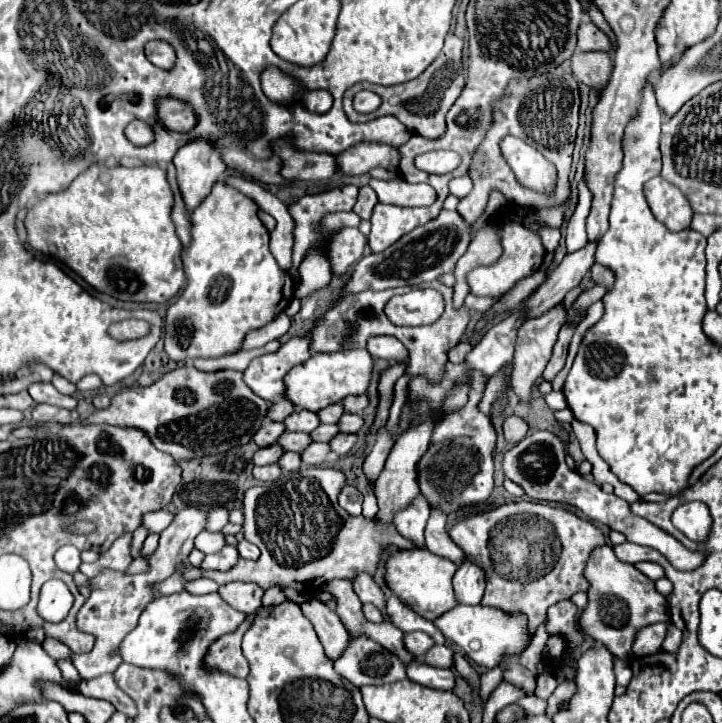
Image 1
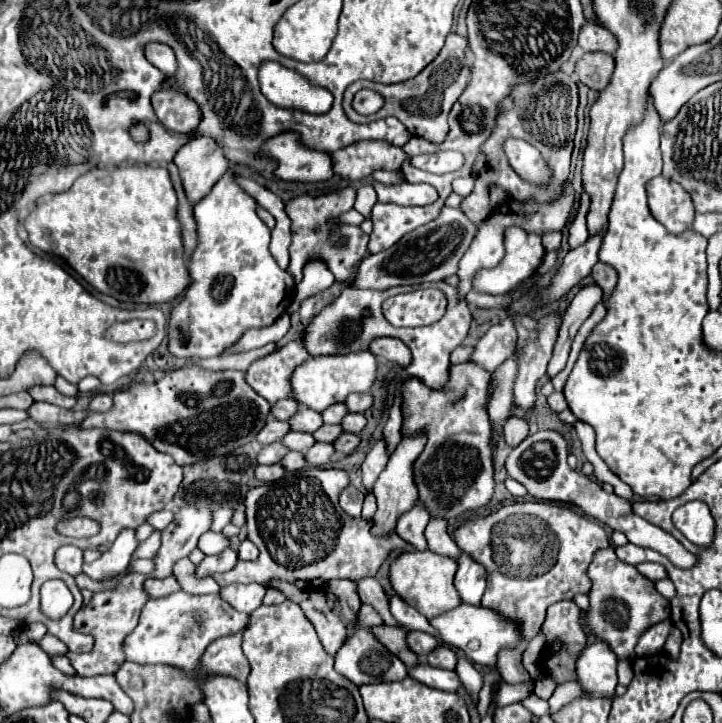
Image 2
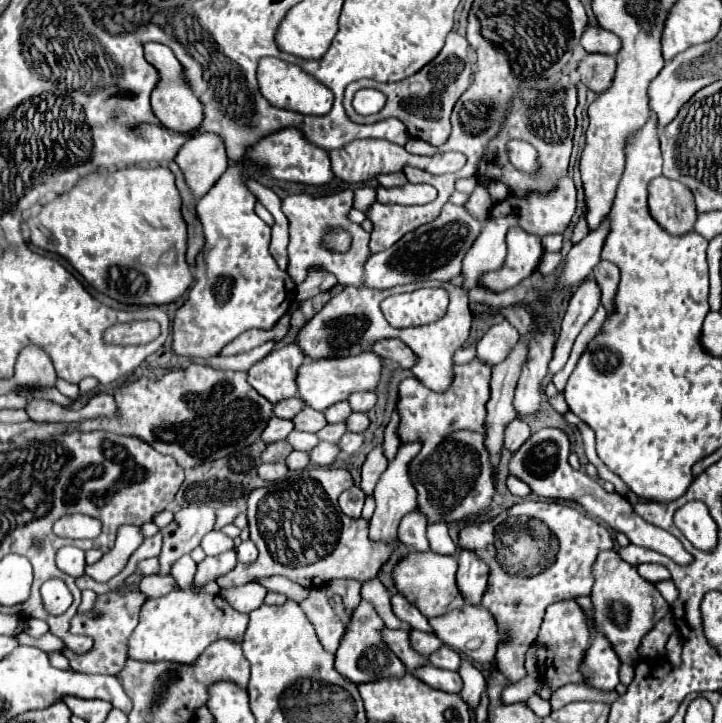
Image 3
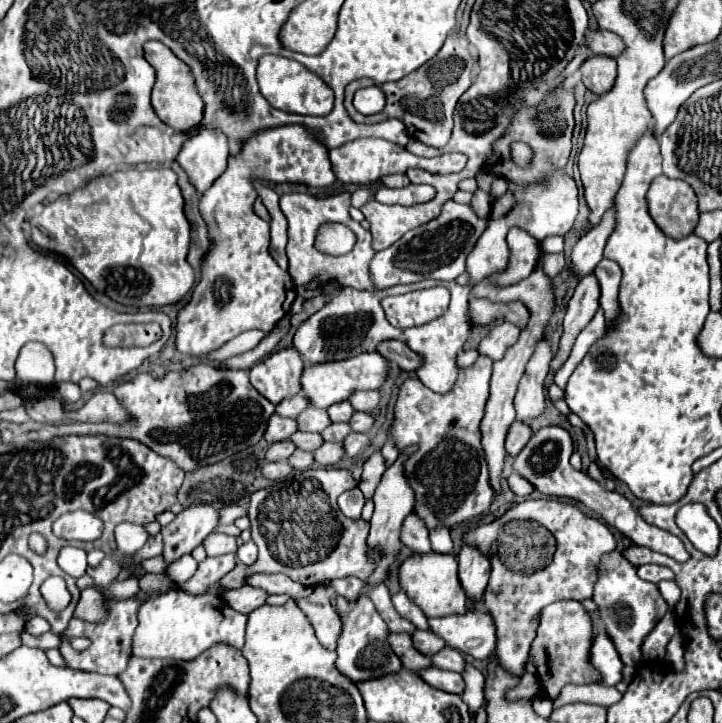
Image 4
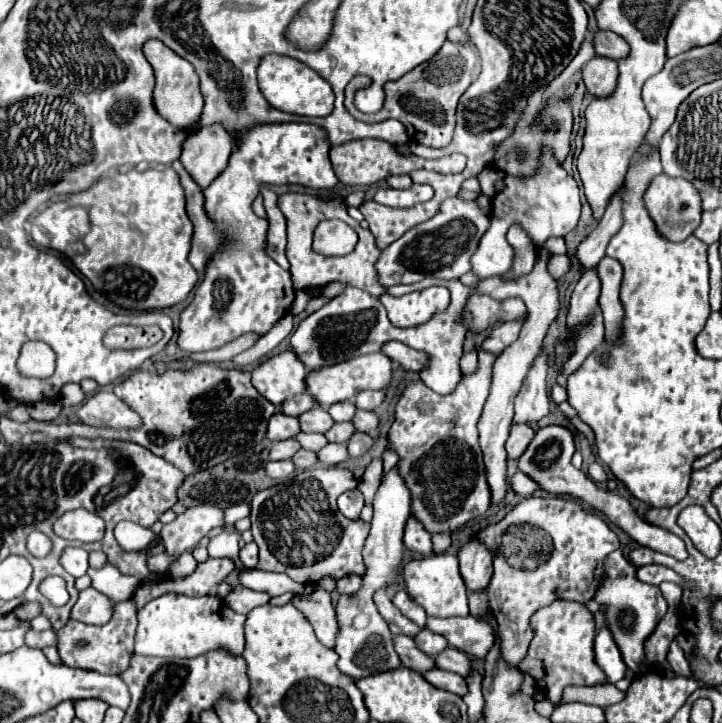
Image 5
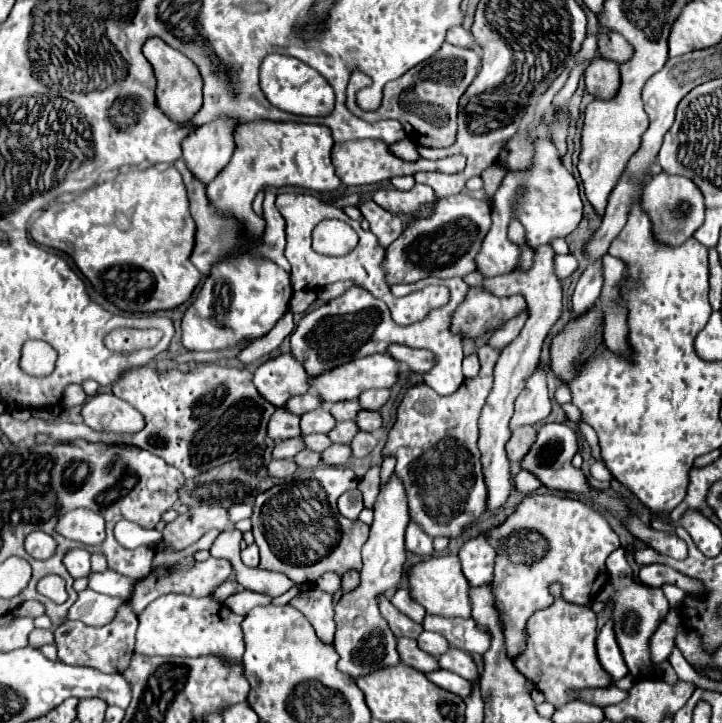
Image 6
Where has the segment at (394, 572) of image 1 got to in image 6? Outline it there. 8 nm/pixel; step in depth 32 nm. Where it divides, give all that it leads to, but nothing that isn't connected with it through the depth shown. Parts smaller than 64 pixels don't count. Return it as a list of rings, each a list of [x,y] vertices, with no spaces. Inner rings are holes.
[[[432,556],[418,564],[412,564],[408,570],[408,588],[410,596],[426,608],[428,614],[436,616],[470,616],[470,600],[468,600],[468,582],[460,570],[458,556]]]

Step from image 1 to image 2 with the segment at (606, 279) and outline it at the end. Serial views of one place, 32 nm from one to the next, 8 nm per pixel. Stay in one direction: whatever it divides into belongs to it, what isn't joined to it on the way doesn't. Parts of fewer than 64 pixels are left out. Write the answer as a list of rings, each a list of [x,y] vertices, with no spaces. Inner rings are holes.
[[[598,262],[598,264],[592,268],[592,278],[594,278],[594,282],[604,290],[604,300],[606,300],[606,296],[608,296],[608,294],[614,290],[614,286],[616,286],[616,272],[614,272],[614,268],[608,266],[608,264]]]

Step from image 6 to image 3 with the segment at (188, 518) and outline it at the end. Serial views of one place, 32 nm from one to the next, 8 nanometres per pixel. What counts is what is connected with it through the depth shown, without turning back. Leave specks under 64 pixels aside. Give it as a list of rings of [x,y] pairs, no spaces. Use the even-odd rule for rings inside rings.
[[[189,504],[176,512],[174,520],[162,528],[164,544],[158,556],[158,574],[168,576],[172,564],[184,554],[190,554],[200,544],[202,536],[212,530],[215,519],[215,511],[210,504]]]

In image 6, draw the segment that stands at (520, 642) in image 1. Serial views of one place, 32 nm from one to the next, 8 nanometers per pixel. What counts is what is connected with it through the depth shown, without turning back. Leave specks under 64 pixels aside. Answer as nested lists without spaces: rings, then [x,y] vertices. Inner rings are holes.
[[[426,614],[422,626],[424,630],[442,634],[452,648],[460,648],[468,654],[482,656],[492,642],[488,628],[480,628],[472,618],[442,618]]]

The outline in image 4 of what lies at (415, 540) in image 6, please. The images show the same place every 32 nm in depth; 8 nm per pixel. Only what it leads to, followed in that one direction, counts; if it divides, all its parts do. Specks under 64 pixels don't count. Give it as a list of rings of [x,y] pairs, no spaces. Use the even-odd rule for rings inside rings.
[[[414,512],[404,518],[400,540],[414,552],[430,552],[428,528],[424,528],[424,520],[420,520],[420,516],[416,516]]]

